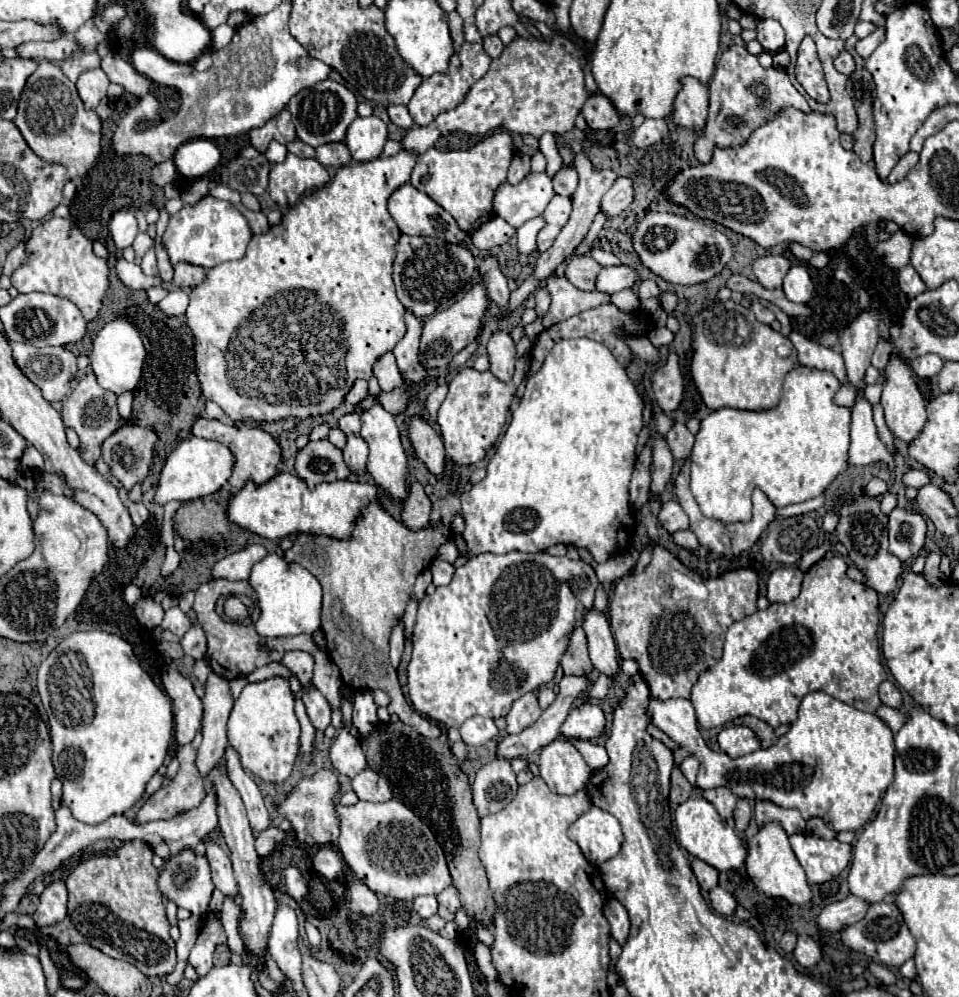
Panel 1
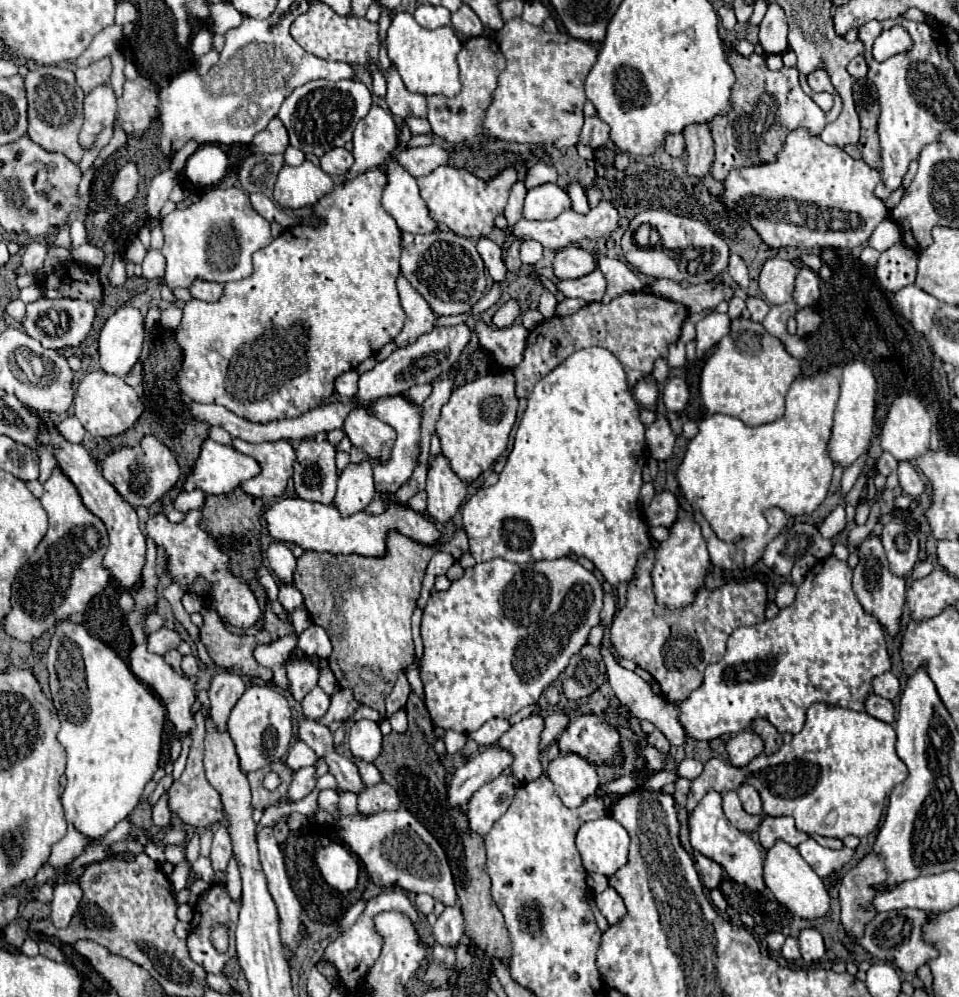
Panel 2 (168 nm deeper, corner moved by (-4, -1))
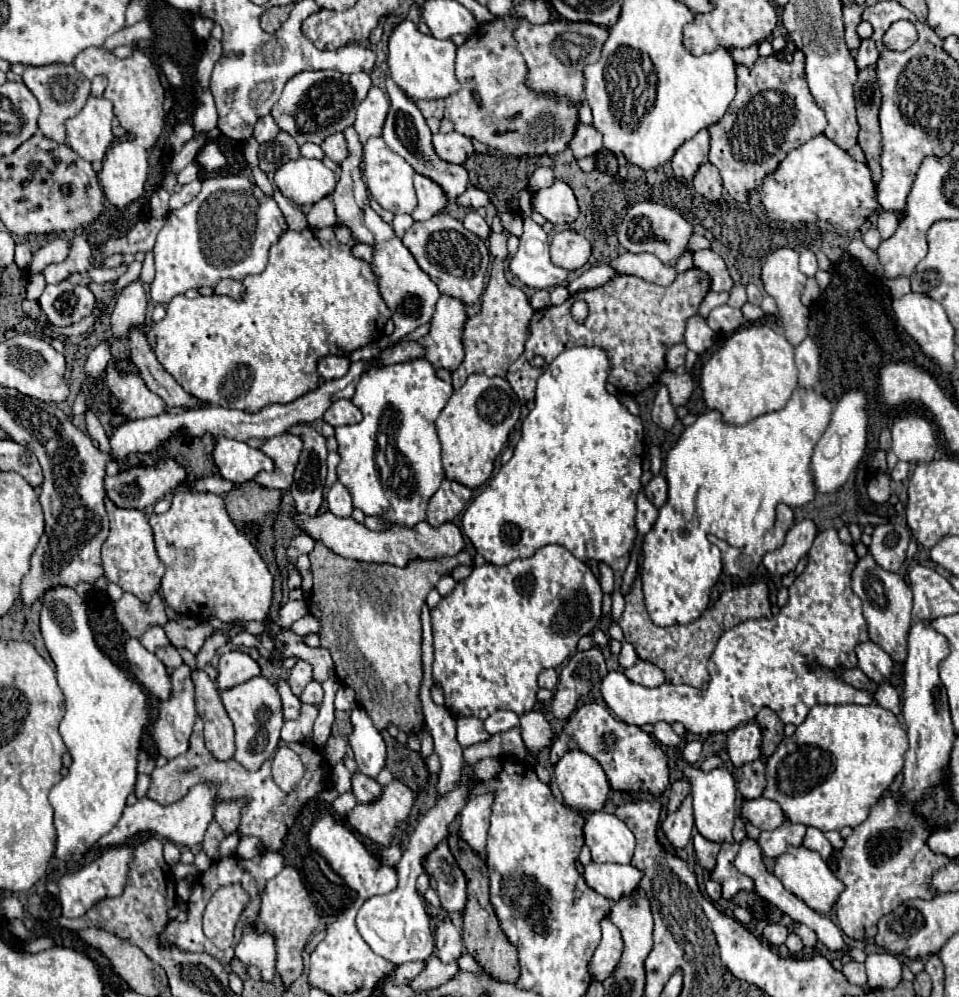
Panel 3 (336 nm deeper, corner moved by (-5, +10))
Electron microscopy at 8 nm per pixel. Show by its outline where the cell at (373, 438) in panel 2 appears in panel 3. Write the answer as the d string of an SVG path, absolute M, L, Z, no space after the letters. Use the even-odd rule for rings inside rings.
M338 399L334 401L328 411L322 417L326 423L330 423L332 427L340 427L340 425L352 425L358 423L362 419L362 413L352 405L352 401L348 399Z

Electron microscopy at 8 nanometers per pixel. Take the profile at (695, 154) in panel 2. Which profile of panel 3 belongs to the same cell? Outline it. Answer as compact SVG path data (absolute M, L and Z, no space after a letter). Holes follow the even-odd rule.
M704 163L696 177L694 177L694 189L698 195L702 195L704 199L716 203L716 201L722 201L724 199L724 187L722 187L722 179L720 179L720 173L714 165L710 163Z

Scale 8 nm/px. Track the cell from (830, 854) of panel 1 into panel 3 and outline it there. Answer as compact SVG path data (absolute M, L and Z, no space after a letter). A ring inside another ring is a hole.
M808 827L802 845L804 845L806 849L810 849L810 851L820 853L822 859L828 859L830 853L832 853L832 845L830 845L830 841L828 841L828 839L824 837L824 833L822 833L820 829L816 829L816 827Z

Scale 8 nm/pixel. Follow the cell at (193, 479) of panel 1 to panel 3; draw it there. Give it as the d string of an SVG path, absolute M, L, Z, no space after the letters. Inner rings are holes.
M222 437L214 447L214 463L218 465L218 473L234 483L252 481L260 471L274 471L274 461L260 449Z

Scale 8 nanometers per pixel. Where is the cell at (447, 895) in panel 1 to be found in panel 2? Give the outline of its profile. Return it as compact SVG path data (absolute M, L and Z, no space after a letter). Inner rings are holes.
M447 906L445 912L439 916L439 920L435 922L433 934L435 934L437 942L457 946L459 938L463 936L463 928L465 928L465 920L463 920L461 908L459 906Z

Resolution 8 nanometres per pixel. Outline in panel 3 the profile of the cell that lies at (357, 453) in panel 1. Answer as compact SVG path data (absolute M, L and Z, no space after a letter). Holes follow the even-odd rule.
M334 483L328 493L328 511L336 517L350 517L352 515L352 497L342 483Z

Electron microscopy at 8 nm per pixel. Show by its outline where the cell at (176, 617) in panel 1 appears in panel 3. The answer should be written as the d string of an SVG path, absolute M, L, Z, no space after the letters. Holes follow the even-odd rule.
M150 627L148 631L144 631L140 637L138 637L138 641L150 651L150 653L154 653L156 649L160 649L160 647L166 647L166 645L170 645L170 639L166 637L166 631L162 629L162 627Z

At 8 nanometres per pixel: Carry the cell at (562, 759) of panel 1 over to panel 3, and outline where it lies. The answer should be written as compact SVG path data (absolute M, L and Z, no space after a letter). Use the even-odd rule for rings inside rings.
M568 751L554 767L554 777L570 809L600 811L608 799L610 783L602 767L582 751Z

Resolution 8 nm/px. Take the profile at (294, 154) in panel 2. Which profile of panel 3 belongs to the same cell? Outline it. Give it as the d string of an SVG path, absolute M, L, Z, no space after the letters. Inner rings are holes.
M314 143L302 145L300 151L302 151L302 157L310 157L310 159L320 159L320 161L322 161L322 159L326 157L324 151L322 151L322 147L320 147L320 145L314 145Z

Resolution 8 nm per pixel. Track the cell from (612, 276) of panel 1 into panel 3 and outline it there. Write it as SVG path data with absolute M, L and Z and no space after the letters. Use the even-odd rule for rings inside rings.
M530 217L524 219L520 247L516 255L508 257L508 269L532 289L552 289L568 277L566 269L550 261L546 231Z

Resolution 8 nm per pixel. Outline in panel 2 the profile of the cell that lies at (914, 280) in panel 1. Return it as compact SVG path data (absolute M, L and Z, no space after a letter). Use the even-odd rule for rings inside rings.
M909 284L901 288L895 294L895 300L903 316L913 324L913 328L921 334L927 334L933 324L935 312L939 308L939 300L927 294L925 290L921 290L917 284Z

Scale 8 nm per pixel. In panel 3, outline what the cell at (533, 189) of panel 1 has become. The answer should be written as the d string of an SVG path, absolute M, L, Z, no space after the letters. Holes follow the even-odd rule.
M554 181L552 187L534 195L534 207L552 225L568 225L578 217L578 203L572 189L564 181Z

